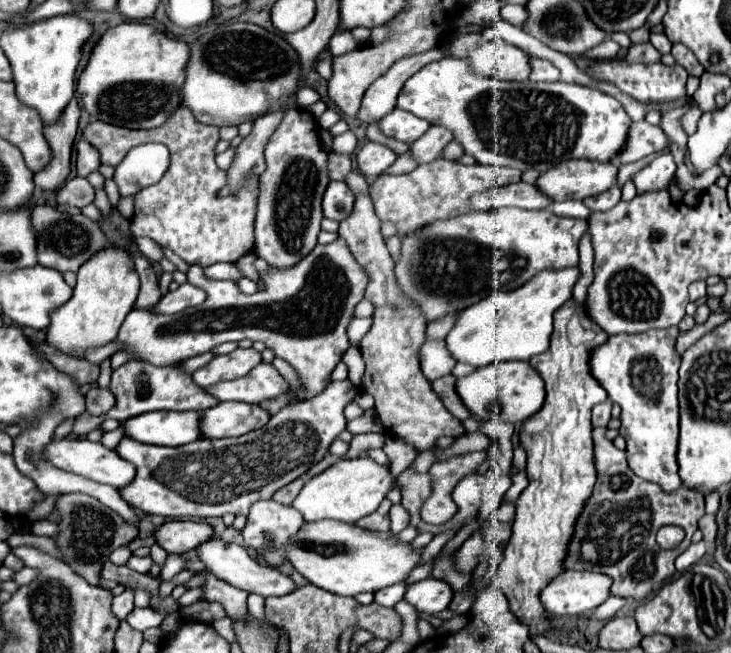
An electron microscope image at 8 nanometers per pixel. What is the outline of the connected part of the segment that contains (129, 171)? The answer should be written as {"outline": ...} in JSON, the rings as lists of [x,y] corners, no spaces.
{"outline":[[[141,144],[123,158],[115,168],[113,180],[121,196],[137,194],[139,190],[161,180],[169,166],[169,150],[163,144]]]}

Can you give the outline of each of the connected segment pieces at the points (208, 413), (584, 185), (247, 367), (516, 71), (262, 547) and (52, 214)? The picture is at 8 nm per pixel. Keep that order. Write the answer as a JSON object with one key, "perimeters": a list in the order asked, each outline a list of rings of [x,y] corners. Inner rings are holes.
{"perimeters":[[[[219,402],[203,412],[201,434],[203,438],[233,438],[263,428],[269,418],[271,414],[259,404]]],[[[565,160],[539,176],[537,186],[553,202],[555,200],[583,200],[593,194],[609,190],[617,180],[619,166],[597,160]]],[[[237,348],[227,356],[215,356],[209,364],[193,372],[193,382],[201,388],[217,384],[221,380],[235,380],[247,376],[261,362],[261,354],[253,348]]],[[[501,38],[485,42],[483,46],[469,52],[469,60],[473,72],[489,78],[527,80],[531,74],[529,56],[521,48]]],[[[257,500],[243,528],[245,544],[255,548],[269,566],[281,566],[285,562],[285,544],[289,536],[297,534],[303,524],[303,516],[293,506],[283,506],[275,500]]],[[[35,206],[33,208],[33,226],[37,230],[37,256],[39,264],[53,268],[57,272],[77,272],[91,254],[107,248],[107,238],[99,226],[99,222],[89,220],[83,214],[63,214],[51,206]]]]}

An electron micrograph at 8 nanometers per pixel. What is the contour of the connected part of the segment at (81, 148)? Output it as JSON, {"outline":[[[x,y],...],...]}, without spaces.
{"outline":[[[79,140],[77,142],[77,162],[75,162],[75,174],[85,178],[91,172],[95,172],[99,168],[99,154],[97,150],[93,150],[93,146],[89,146],[89,142]]]}

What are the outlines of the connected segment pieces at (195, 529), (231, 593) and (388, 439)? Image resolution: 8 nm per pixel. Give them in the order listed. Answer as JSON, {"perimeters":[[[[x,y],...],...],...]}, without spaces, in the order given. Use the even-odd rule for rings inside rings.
{"perimeters":[[[[171,520],[157,528],[155,538],[157,544],[167,550],[167,554],[183,554],[201,546],[205,538],[213,538],[213,526],[205,522]]],[[[207,570],[193,572],[193,574],[205,576],[205,582],[203,582],[203,598],[205,600],[223,604],[229,618],[243,618],[245,616],[245,612],[247,612],[247,592],[245,590],[239,590],[239,588],[231,586],[229,582],[219,580],[217,576],[209,574]]],[[[385,436],[385,446],[383,452],[389,456],[391,462],[391,474],[397,478],[405,468],[409,468],[413,464],[413,460],[417,458],[417,448],[413,444],[407,444],[401,438],[395,436]]]]}

